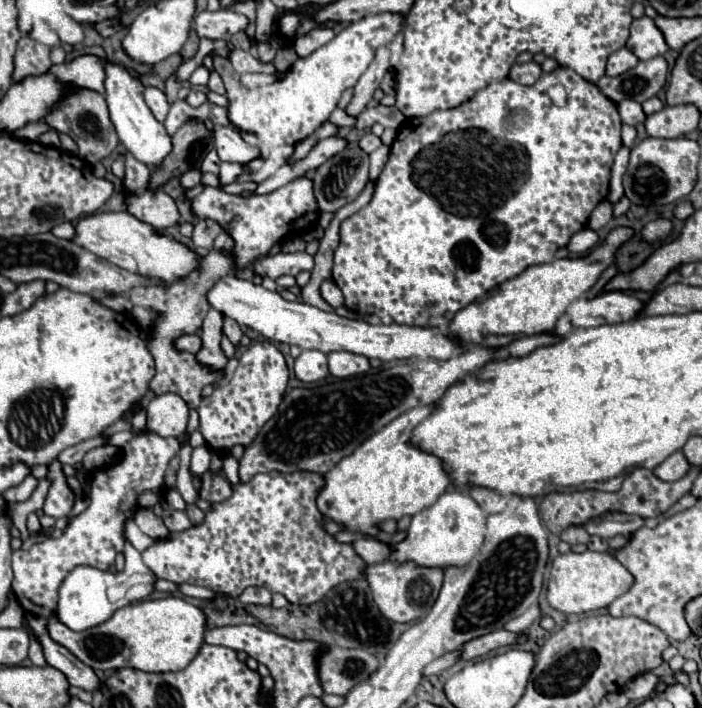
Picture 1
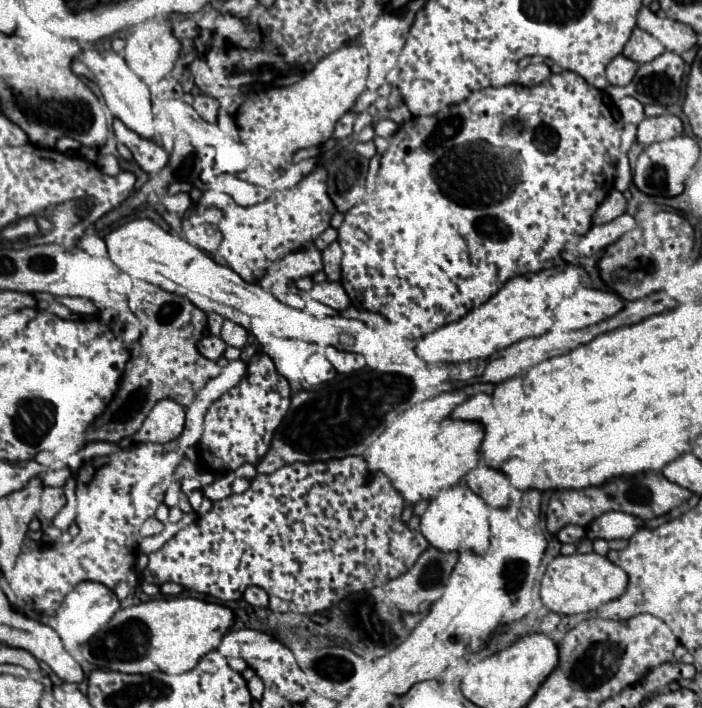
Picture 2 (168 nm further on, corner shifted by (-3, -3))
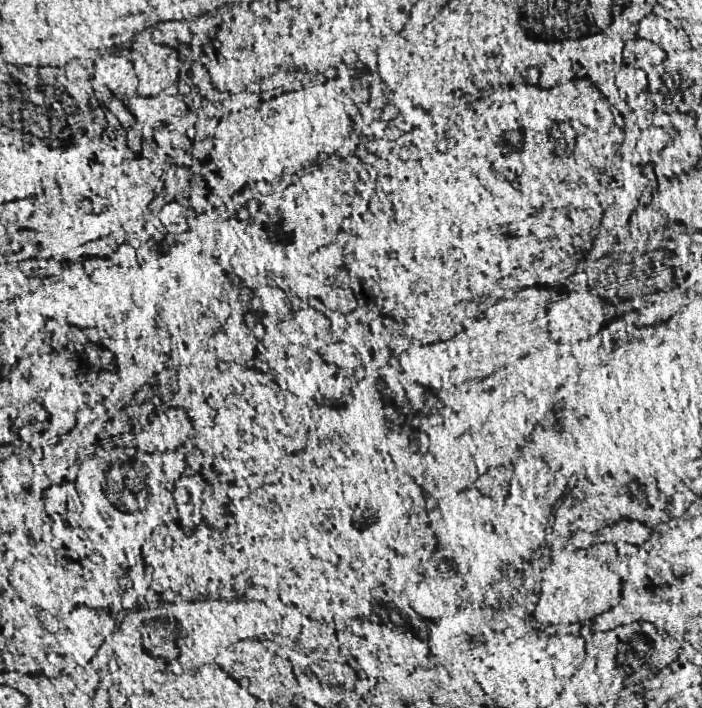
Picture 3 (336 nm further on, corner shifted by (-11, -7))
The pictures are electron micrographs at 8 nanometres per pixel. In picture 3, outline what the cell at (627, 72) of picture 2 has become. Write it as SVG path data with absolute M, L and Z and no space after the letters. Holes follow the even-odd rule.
M624 64L618 72L616 72L616 88L620 92L620 96L624 100L632 100L638 94L642 94L648 86L648 78L646 72L636 68L636 66L628 66Z

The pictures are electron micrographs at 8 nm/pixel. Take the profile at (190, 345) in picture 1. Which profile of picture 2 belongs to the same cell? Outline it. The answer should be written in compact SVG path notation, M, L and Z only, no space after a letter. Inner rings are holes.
M204 336L198 342L198 352L210 360L218 360L224 354L224 350L226 350L226 344L218 336Z

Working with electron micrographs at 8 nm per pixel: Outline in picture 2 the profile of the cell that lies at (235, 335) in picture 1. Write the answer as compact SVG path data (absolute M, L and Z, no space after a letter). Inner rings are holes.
M224 320L224 326L222 326L222 332L220 332L220 338L228 344L228 346L236 346L236 348L242 348L248 340L248 332L238 326L236 322L230 322L230 320Z

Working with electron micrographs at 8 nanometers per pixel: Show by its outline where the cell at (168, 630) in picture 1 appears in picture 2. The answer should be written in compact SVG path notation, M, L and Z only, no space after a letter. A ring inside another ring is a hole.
M188 596L154 598L120 608L112 620L82 646L80 654L86 662L102 670L124 674L150 674L162 670L168 674L182 674L192 670L202 656L216 650L230 626L232 610L220 604L208 604Z

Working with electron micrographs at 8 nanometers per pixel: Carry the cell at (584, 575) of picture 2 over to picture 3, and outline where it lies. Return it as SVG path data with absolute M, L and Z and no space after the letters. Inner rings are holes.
M560 550L542 570L542 584L534 616L540 622L562 622L562 624L594 618L616 604L620 590L622 590L622 578L598 556L588 556L586 552L574 552L574 550Z

